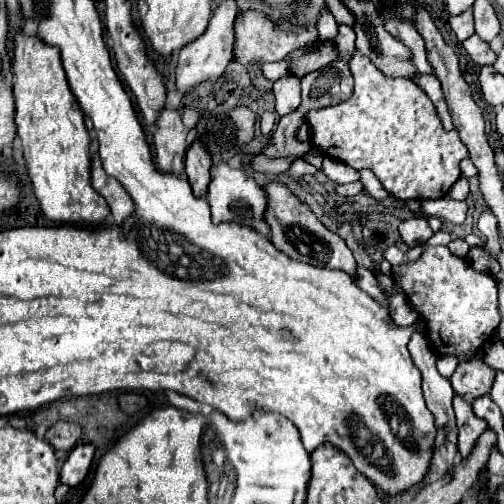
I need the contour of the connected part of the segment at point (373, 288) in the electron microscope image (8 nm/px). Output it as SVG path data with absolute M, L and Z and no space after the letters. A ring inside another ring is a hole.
M356 265L356 277L354 277L354 283L356 283L360 289L364 289L370 297L378 299L378 301L384 305L386 295L382 293L382 289L380 289L380 285L378 285L378 281L376 281L376 277L374 277L374 273L372 273L370 269L366 269L364 265Z

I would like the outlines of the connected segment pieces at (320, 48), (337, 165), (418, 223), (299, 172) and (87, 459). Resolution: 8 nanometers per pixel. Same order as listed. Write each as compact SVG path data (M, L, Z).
M318 41L306 55L300 59L290 61L290 73L298 79L306 77L308 73L322 69L322 65L330 65L332 61L338 59L338 47L334 41Z
M328 156L324 157L322 170L338 184L349 184L359 179L359 173L354 172L354 169L340 161L331 160Z
M410 217L410 219L402 221L402 225L400 225L400 237L408 247L414 247L418 243L426 243L432 235L434 235L434 231L426 223L426 219Z
M296 159L296 161L292 163L292 167L290 167L290 175L294 175L294 177L314 175L314 173L316 173L316 167L310 165L310 163L306 163L304 159Z
M76 445L60 469L60 483L76 487L88 473L94 457L94 445Z

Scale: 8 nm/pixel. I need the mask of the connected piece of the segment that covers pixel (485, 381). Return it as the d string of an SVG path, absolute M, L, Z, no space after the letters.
M474 357L466 365L458 365L454 375L450 377L454 393L468 397L468 399L478 399L482 395L490 393L490 385L494 383L496 371L488 367L482 357Z

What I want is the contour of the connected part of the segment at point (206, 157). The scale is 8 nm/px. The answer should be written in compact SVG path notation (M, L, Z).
M194 139L194 143L188 147L186 151L186 173L188 173L188 181L194 189L196 195L204 195L206 193L206 185L210 183L210 167L212 167L212 155L210 151L206 151L204 143Z

